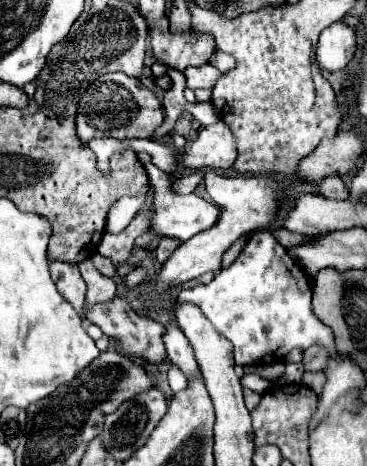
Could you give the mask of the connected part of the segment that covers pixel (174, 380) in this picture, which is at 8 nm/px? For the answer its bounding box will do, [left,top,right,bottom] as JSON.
[167,363,187,393]

